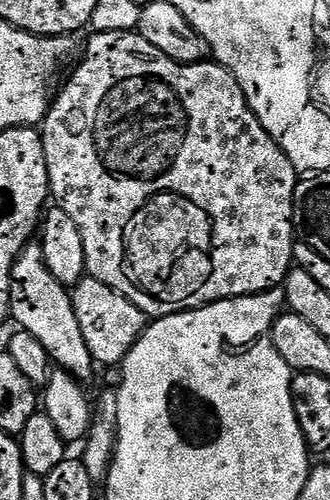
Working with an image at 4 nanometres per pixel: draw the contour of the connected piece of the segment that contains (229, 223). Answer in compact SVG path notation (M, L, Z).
M101 32L92 34L92 39L87 43L87 52L83 55L83 60L79 63L79 68L75 71L75 76L71 79L71 84L64 89L63 92L54 96L53 102L47 112L47 118L41 124L41 134L43 137L43 148L45 149L45 161L49 169L49 181L51 182L51 195L54 202L65 213L69 213L69 217L73 217L73 221L77 225L77 229L81 229L81 241L85 241L85 261L87 262L87 275L92 279L101 281L105 285L109 285L115 291L118 287L123 287L123 295L129 301L134 303L143 303L143 295L135 295L135 287L131 287L131 283L127 283L127 279L123 279L123 271L119 271L119 255L123 255L123 223L127 223L127 215L131 215L131 211L139 211L143 205L143 199L147 199L147 195L151 195L151 191L159 191L159 187L175 187L175 193L183 191L183 198L191 195L191 201L197 201L204 205L213 206L213 222L215 225L215 248L219 250L219 255L215 255L215 279L219 279L219 275L223 275L223 279L231 279L231 287L235 287L235 291L239 291L242 295L261 295L265 291L278 288L283 280L287 278L288 271L293 266L295 257L295 245L297 242L297 228L295 225L295 184L297 182L297 172L294 165L289 161L289 157L285 157L285 153L277 145L277 141L273 141L273 137L269 137L269 133L261 125L261 121L253 113L253 109L249 105L249 101L245 97L245 93L241 89L241 85L237 81L237 77L228 67L223 67L220 63L214 61L200 61L198 63L178 63L169 57L165 57L165 53L161 53L161 49L153 49L153 45L149 45L149 41L145 41L145 37L141 37L138 33L127 32Z

